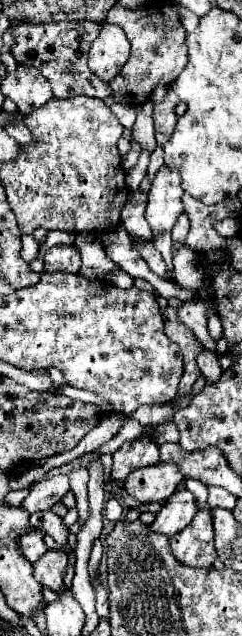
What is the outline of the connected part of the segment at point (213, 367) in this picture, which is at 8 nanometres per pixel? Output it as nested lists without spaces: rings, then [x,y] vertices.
[[[203,349],[203,351],[197,355],[197,365],[199,365],[199,369],[201,369],[201,373],[205,375],[207,381],[215,381],[215,379],[221,375],[221,367],[219,367],[217,353],[215,353],[215,351]]]

